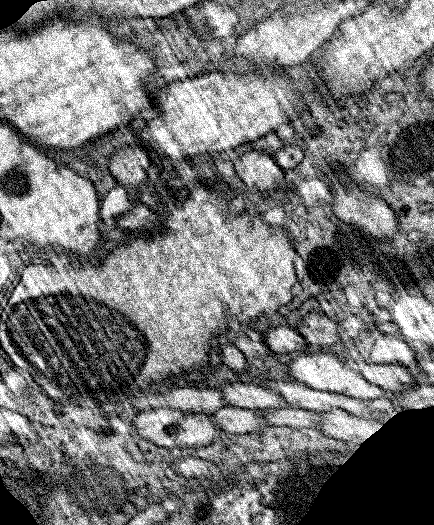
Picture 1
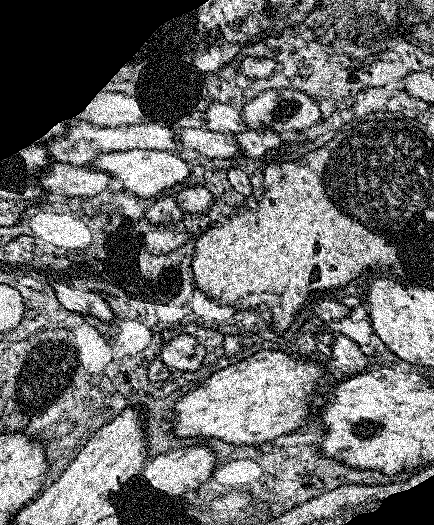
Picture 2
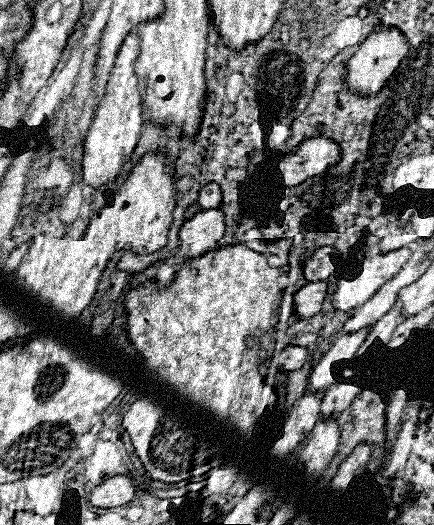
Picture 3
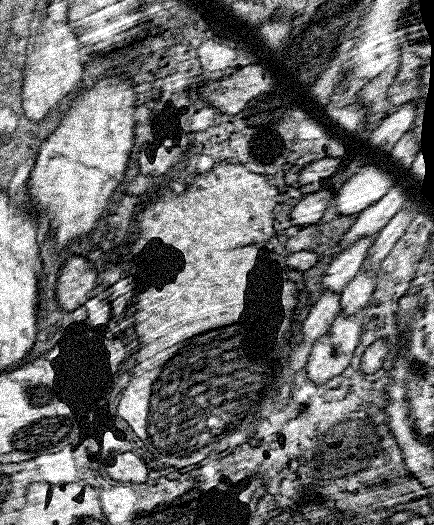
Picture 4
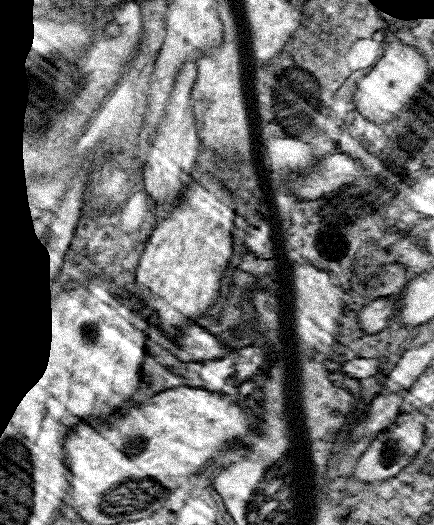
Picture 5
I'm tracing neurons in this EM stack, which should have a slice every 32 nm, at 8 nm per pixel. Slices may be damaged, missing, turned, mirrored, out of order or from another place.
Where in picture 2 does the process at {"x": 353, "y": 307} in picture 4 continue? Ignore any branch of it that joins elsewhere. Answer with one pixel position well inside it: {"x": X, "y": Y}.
{"x": 224, "y": 119}

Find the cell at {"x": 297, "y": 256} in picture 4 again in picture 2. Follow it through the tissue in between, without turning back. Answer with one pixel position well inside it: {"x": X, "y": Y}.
{"x": 241, "y": 182}

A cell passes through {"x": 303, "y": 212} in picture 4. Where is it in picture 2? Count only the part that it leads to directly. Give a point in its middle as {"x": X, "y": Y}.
{"x": 198, "y": 200}

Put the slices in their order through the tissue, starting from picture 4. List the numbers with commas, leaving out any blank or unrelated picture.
4, 1, 3, 5, 2

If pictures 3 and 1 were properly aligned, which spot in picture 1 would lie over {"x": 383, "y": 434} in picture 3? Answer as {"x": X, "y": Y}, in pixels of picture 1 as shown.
{"x": 235, "y": 478}

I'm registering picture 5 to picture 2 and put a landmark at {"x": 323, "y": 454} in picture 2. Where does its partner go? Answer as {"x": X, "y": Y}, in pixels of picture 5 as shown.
{"x": 97, "y": 284}

